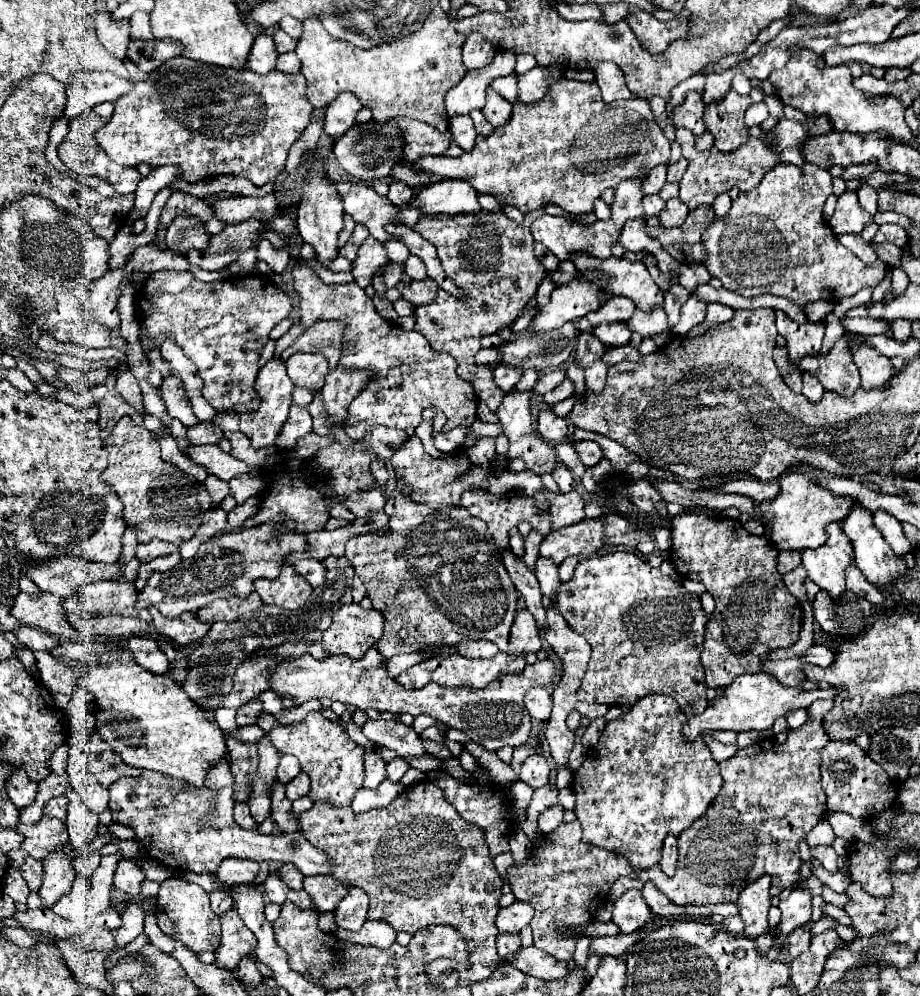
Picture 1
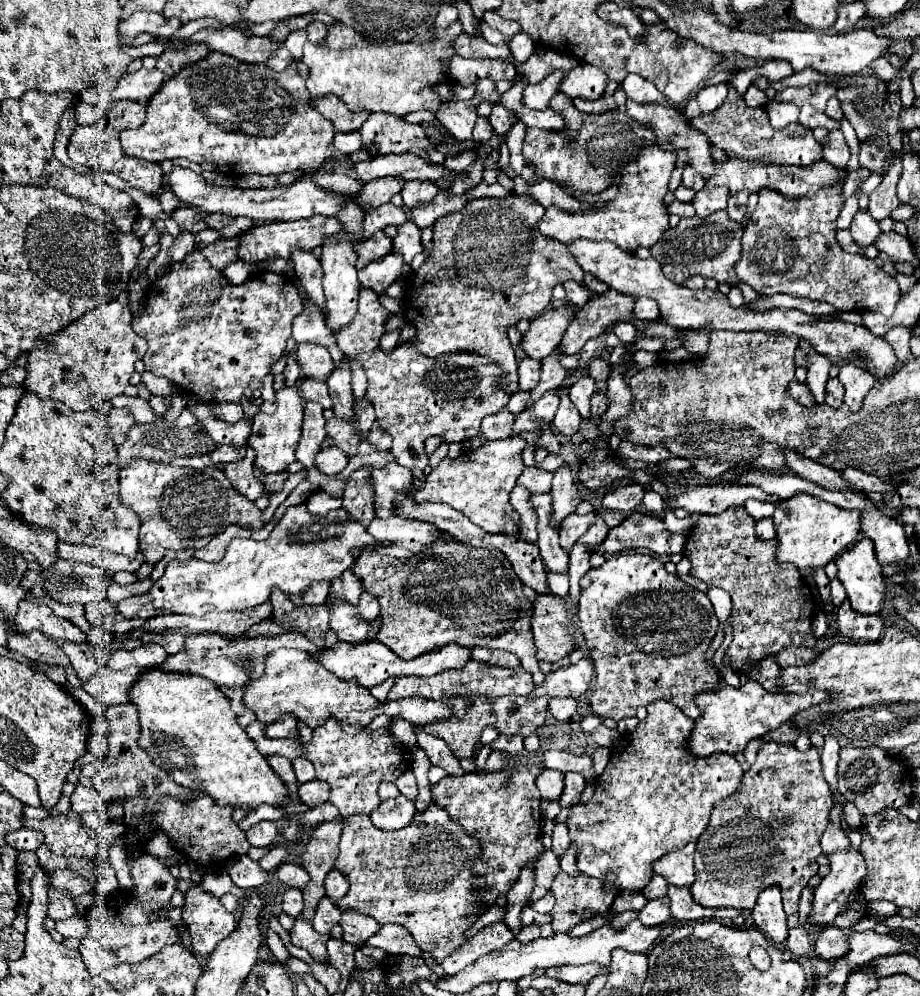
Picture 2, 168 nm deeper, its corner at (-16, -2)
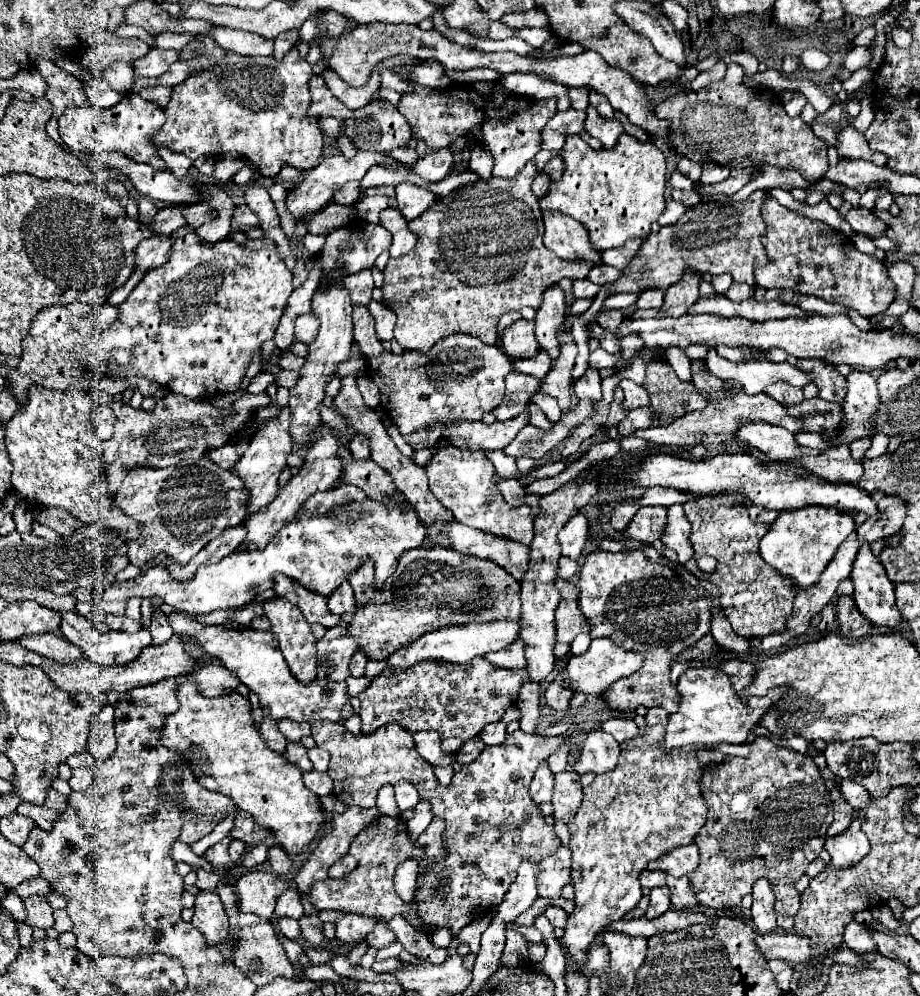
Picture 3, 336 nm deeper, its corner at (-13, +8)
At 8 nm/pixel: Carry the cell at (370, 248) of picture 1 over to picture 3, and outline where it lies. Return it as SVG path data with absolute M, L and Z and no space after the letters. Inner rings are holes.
M359 270L355 274L349 274L349 278L345 278L345 286L349 286L349 296L353 304L367 306L371 302L371 294L375 288L371 270Z

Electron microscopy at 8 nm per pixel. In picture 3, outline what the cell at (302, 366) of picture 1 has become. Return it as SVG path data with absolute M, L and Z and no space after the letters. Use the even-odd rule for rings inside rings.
M303 314L295 320L295 338L307 346L309 342L315 340L317 330L319 330L319 322L317 318L313 318L313 314Z

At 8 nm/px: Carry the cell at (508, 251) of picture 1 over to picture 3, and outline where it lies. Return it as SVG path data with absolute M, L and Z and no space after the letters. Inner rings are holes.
M529 162L515 178L489 178L489 180L481 180L481 182L475 182L475 184L467 184L455 192L451 192L449 196L445 198L437 198L433 202L433 206L421 214L421 218L415 218L413 222L409 222L409 228L413 232L417 232L417 244L413 248L413 252L401 256L399 260L397 258L391 258L383 270L385 274L385 284L383 284L383 304L387 308L391 308L395 314L397 314L397 326L395 326L395 338L397 342L405 348L405 350L423 350L429 352L431 346L445 338L445 336L451 336L451 334L471 334L475 338L479 338L481 342L487 342L487 344L495 344L497 340L497 322L499 318L509 312L509 310L521 310L523 306L533 306L533 308L539 308L541 300L543 300L543 292L549 288L549 286L555 286L555 282L559 282L561 278L587 278L587 272L593 268L589 266L589 262L565 262L561 258L557 258L551 250L547 250L543 246L543 214L539 210L539 198L531 192L531 182L533 178L537 176L537 168L535 168L535 162Z

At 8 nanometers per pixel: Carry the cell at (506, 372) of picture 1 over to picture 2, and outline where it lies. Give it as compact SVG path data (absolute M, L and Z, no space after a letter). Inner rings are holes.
M524 358L518 362L518 384L520 390L532 390L540 382L540 362Z

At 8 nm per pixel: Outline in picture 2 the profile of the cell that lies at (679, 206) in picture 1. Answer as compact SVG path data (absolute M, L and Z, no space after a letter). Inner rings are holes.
M724 186L700 190L700 192L694 196L694 200L692 200L692 204L694 204L694 208L696 208L696 216L706 218L706 216L710 216L710 214L716 212L716 210L724 210L726 204L728 204L728 196L730 196L730 192L728 192L728 188L724 188Z

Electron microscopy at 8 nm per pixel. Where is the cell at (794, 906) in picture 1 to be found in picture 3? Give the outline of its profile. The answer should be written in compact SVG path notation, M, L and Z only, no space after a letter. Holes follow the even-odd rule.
M861 816L851 822L849 830L827 838L825 850L831 854L829 864L833 868L851 868L861 862L861 858L869 852L869 840L861 832Z

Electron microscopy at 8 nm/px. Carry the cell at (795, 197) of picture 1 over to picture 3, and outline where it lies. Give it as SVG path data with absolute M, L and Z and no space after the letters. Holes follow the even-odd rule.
M767 194L765 202L761 204L761 216L763 216L763 222L767 226L765 238L761 242L767 250L769 262L765 266L755 266L757 286L793 288L795 292L801 292L801 294L817 296L817 298L823 298L827 302L837 302L837 304L843 304L847 308L855 308L865 318L883 314L887 310L887 306L895 300L895 284L891 282L885 264L879 258L863 254L857 248L853 248L853 242L849 238L839 236L825 222L811 220L811 218L807 218L807 216L803 216L787 206L781 206L771 194Z

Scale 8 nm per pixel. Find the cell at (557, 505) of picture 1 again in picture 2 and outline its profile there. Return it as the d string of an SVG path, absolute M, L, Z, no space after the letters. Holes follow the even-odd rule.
M590 512L590 514L584 514L584 516L572 514L572 516L564 518L562 530L560 530L560 546L562 546L566 552L570 552L572 546L574 546L574 542L588 530L588 526L592 524L594 516L596 516L596 514Z

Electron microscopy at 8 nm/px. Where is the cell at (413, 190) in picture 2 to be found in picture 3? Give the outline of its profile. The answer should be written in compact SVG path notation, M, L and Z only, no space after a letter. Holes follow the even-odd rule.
M441 148L441 150L435 150L433 154L421 156L417 160L417 164L411 166L411 172L421 176L427 182L439 182L451 170L453 160L455 160L455 156L447 148Z

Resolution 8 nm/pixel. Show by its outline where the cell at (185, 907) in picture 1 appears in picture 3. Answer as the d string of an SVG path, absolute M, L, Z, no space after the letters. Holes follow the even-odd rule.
M199 892L195 898L193 926L203 934L207 946L217 946L229 934L229 918L217 894Z

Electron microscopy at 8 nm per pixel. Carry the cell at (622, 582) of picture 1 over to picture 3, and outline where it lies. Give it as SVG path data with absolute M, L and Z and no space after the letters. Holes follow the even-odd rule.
M595 550L587 556L583 568L581 568L581 580L579 580L579 608L585 614L589 626L591 626L591 638L611 638L619 648L639 652L643 654L641 668L627 676L617 680L613 686L609 686L601 698L611 710L617 710L625 716L633 716L635 708L639 704L651 708L651 706L663 706L669 714L677 712L680 697L676 685L669 680L669 666L671 660L691 646L695 646L705 634L711 630L711 600L701 596L695 586L691 586L685 578L681 578L677 572L673 572L669 566L647 560L641 550L625 550L625 552L603 552Z

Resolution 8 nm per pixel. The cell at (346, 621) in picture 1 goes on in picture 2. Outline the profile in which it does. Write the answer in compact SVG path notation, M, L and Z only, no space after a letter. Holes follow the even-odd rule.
M330 598L328 604L332 604L332 608L330 608L330 630L336 632L338 640L348 642L348 644L366 642L368 622L354 620L352 604L348 604L340 598Z

